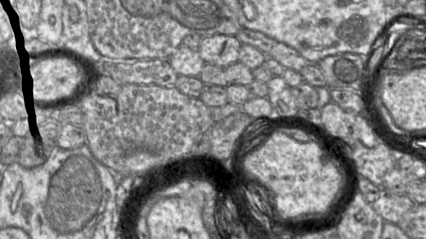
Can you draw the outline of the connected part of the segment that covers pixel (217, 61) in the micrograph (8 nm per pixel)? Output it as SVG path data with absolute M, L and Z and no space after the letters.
M212 35L201 39L198 53L205 63L225 68L239 60L241 46L235 36Z

